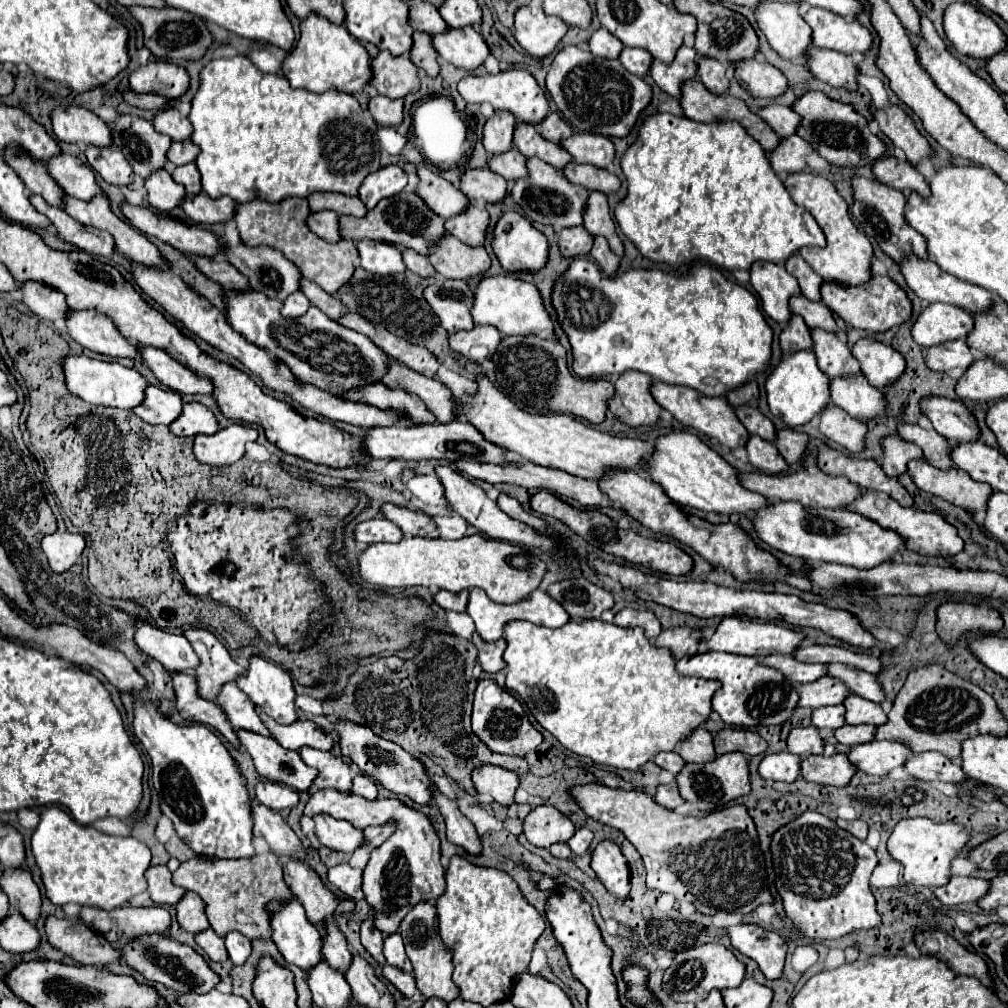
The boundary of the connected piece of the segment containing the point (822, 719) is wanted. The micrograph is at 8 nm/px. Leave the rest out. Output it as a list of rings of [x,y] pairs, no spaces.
[[[839,704],[839,706],[825,706],[825,708],[815,708],[813,710],[813,724],[817,728],[841,728],[845,724],[845,708]]]

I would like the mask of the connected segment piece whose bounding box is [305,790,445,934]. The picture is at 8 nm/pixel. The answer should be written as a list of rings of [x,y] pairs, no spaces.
[[[321,790],[311,796],[305,806],[305,816],[329,814],[337,820],[347,820],[355,828],[367,826],[383,826],[387,822],[395,822],[395,834],[387,838],[387,852],[383,854],[383,862],[369,862],[369,870],[363,870],[363,892],[365,900],[371,904],[375,914],[375,926],[393,934],[405,914],[421,900],[435,900],[445,890],[443,866],[439,862],[439,838],[429,822],[429,818],[399,802],[399,800],[365,800],[355,794],[341,794],[337,790]]]

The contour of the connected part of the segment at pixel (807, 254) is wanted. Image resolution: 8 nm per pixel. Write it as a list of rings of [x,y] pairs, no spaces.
[[[803,172],[803,174],[789,174],[783,182],[789,190],[789,196],[793,202],[805,210],[809,210],[815,218],[821,230],[825,232],[827,246],[825,248],[801,248],[799,254],[803,260],[825,280],[835,282],[841,286],[861,286],[871,280],[871,264],[873,264],[873,248],[865,234],[861,234],[849,214],[847,202],[839,196],[837,188],[815,174]]]

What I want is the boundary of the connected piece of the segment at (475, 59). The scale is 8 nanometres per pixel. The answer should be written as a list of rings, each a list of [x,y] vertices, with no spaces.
[[[471,26],[459,28],[459,30],[451,28],[445,34],[433,36],[433,42],[435,42],[433,44],[435,50],[443,60],[467,72],[473,72],[475,68],[479,68],[489,56],[489,46],[485,44],[483,36]]]

